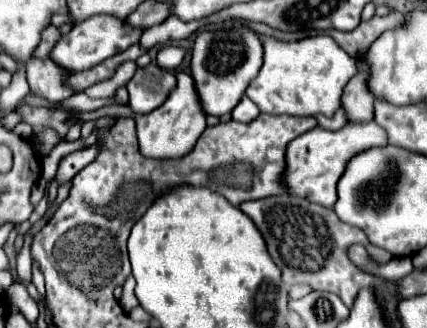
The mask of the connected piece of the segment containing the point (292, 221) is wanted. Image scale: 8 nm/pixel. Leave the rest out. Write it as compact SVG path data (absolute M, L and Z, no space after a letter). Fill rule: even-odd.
M288 194L270 196L270 198L262 198L262 200L254 200L254 202L242 202L238 208L262 232L262 236L268 244L270 256L282 270L284 284L292 286L292 284L304 282L304 284L310 284L312 290L334 292L342 298L342 302L348 308L352 308L352 302L354 302L358 290L366 288L366 286L374 288L378 298L384 298L384 294L394 294L394 288L388 280L376 278L372 274L364 274L360 268L356 268L348 260L346 250L352 244L362 244L376 262L388 262L392 258L392 254L378 246L372 246L360 228L340 222L340 218L336 218L332 208L312 204L306 198L292 198Z

